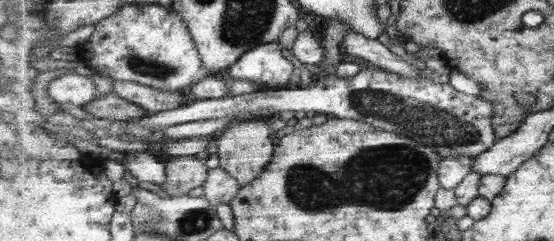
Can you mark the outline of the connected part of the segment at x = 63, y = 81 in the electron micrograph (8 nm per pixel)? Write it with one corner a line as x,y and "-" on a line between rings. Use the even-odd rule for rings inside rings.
73,71
68,75
50,77
45,84
48,98
55,103
72,103
82,108
101,95
92,76
79,75

